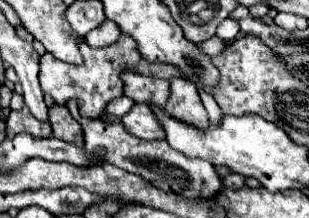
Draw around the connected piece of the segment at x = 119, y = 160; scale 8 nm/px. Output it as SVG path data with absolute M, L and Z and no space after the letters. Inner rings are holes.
M70 101L68 109L70 109L72 117L78 119L78 123L84 129L84 149L96 151L96 149L104 147L104 155L100 157L102 163L112 163L128 173L136 173L136 175L144 177L146 181L164 181L172 187L172 191L178 197L190 199L190 201L198 201L198 199L214 201L218 197L218 193L224 189L222 177L216 173L216 167L210 161L190 159L190 157L182 155L180 151L174 151L164 139L144 141L144 139L132 137L130 133L126 133L126 129L122 129L122 123L104 123L102 119L84 119L78 113L76 101Z

